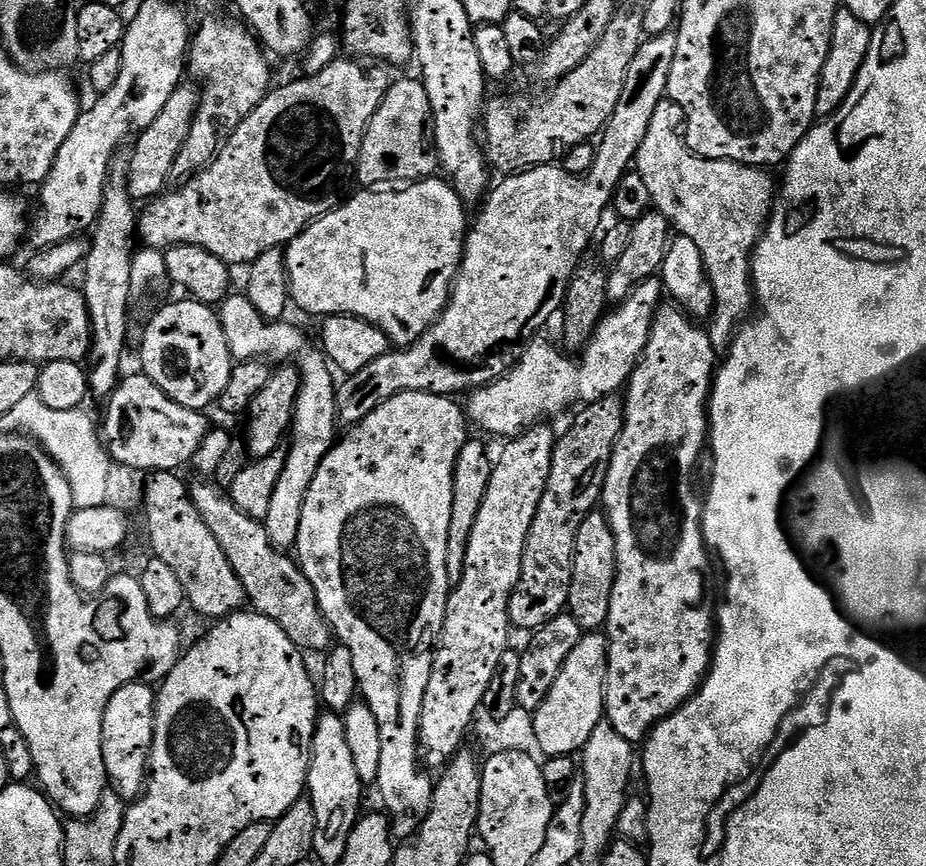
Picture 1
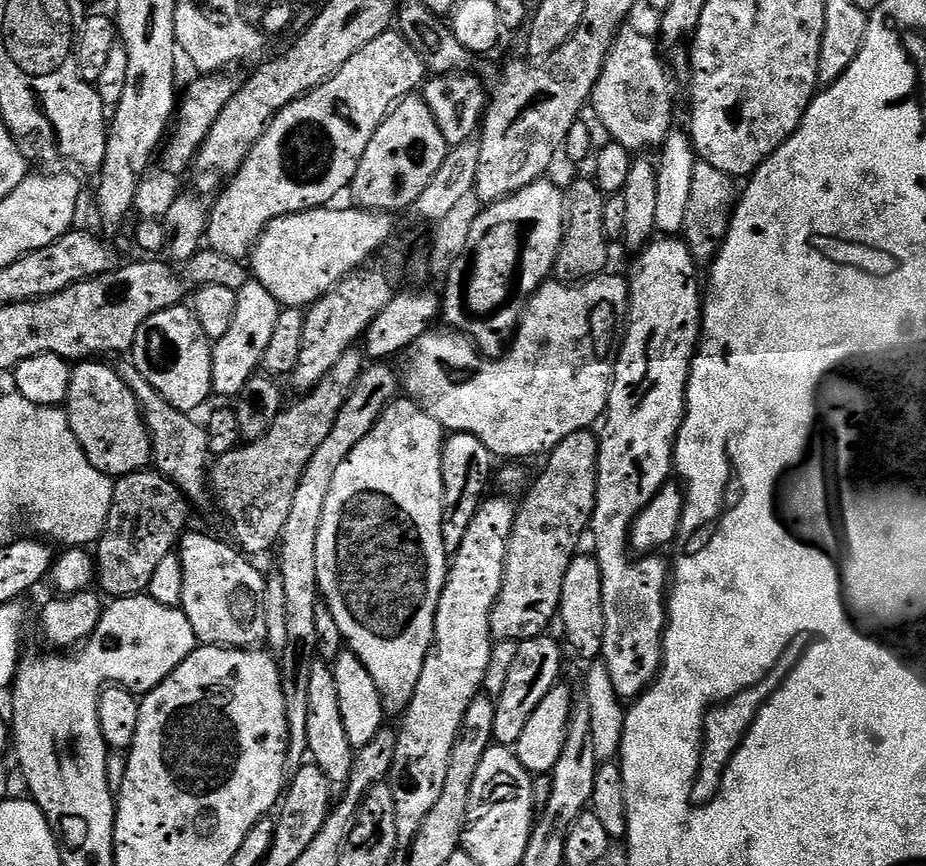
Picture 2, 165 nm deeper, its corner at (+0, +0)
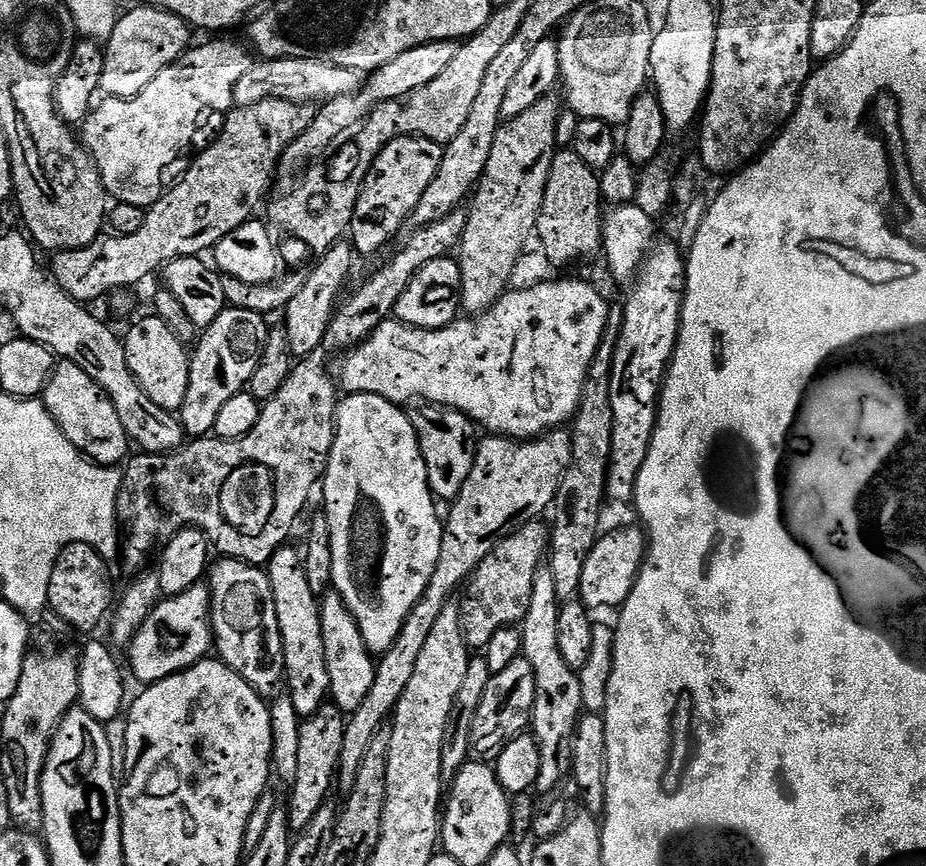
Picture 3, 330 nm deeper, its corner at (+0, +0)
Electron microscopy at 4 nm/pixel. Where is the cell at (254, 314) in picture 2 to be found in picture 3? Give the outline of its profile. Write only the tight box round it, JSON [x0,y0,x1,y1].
[178,306,270,437]

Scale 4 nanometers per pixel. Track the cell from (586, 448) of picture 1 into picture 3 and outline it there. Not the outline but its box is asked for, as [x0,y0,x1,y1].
[460,519,550,649]

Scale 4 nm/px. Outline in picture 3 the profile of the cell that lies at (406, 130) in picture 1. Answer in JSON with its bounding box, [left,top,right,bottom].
[350,136,443,257]

